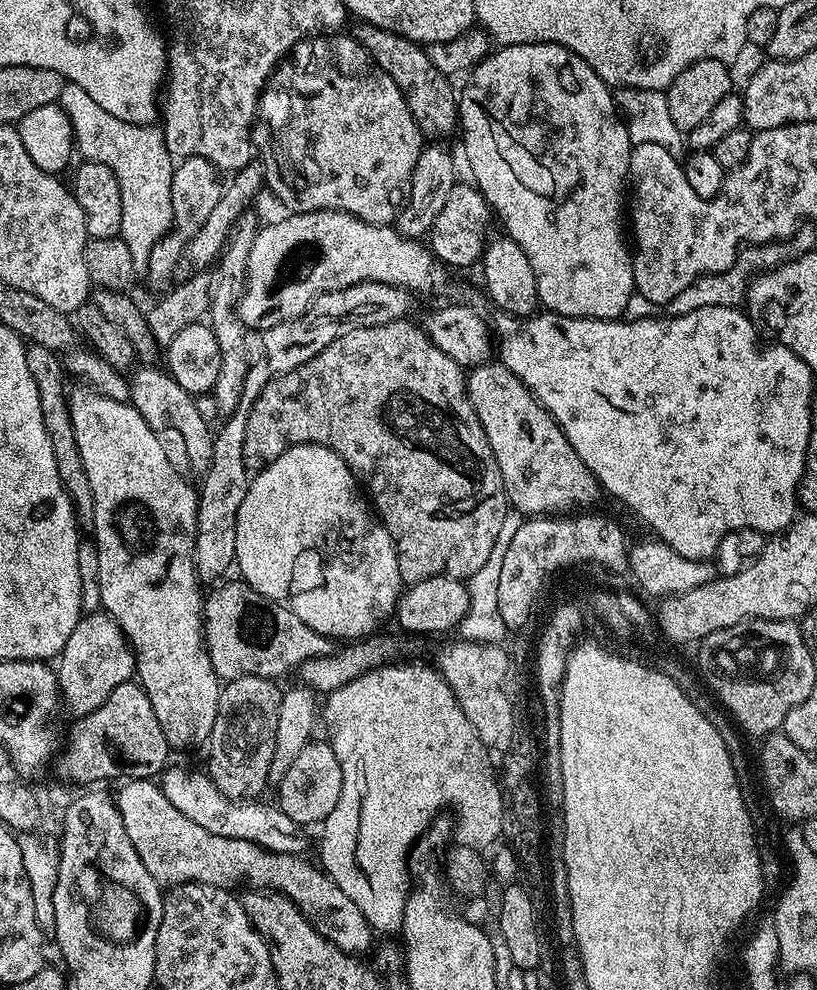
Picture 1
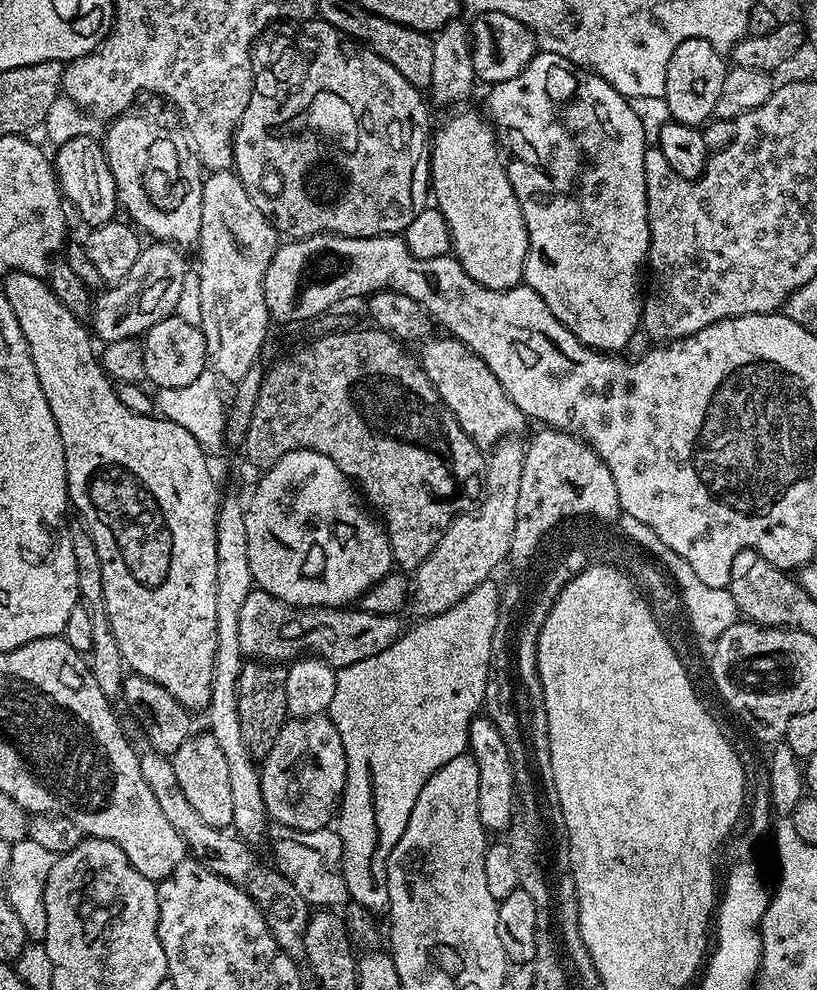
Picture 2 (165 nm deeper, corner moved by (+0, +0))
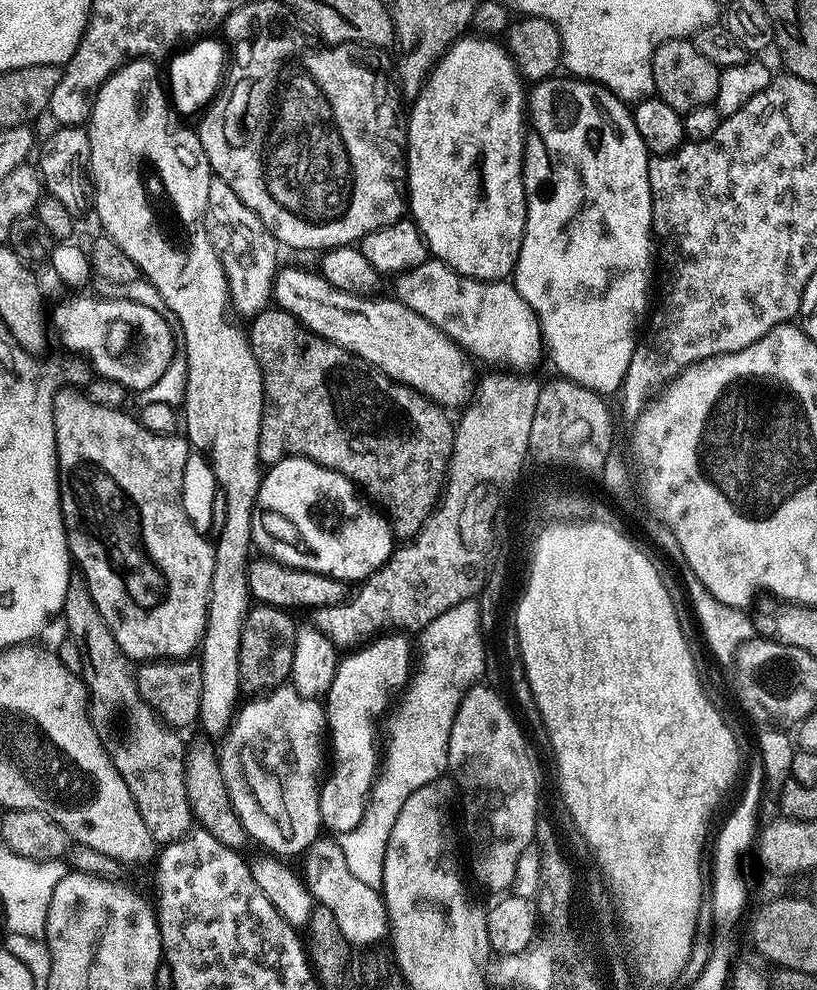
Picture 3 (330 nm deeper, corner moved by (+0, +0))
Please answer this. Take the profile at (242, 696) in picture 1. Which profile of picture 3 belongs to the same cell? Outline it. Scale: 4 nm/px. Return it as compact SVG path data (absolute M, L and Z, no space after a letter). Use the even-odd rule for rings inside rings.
M260 604L249 611L242 626L238 662L241 693L267 694L273 688L281 687L291 677L298 624L288 616L291 615L285 609L271 608L269 604Z

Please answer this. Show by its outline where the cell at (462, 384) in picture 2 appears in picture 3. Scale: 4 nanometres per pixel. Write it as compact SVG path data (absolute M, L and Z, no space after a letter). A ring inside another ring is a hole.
M281 267L272 283L275 307L289 312L305 328L362 357L399 384L424 393L433 404L445 410L460 410L470 405L478 388L478 375L472 369L473 361L468 353L399 299L380 299L338 290L319 271L307 272L304 268Z

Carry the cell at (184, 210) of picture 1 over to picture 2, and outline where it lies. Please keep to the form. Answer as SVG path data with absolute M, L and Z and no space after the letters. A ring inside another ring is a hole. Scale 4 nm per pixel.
M155 241L141 247L138 262L122 282L103 289L93 301L90 326L101 343L141 337L158 322L173 315L186 289L182 281L188 263L179 247L167 241Z

